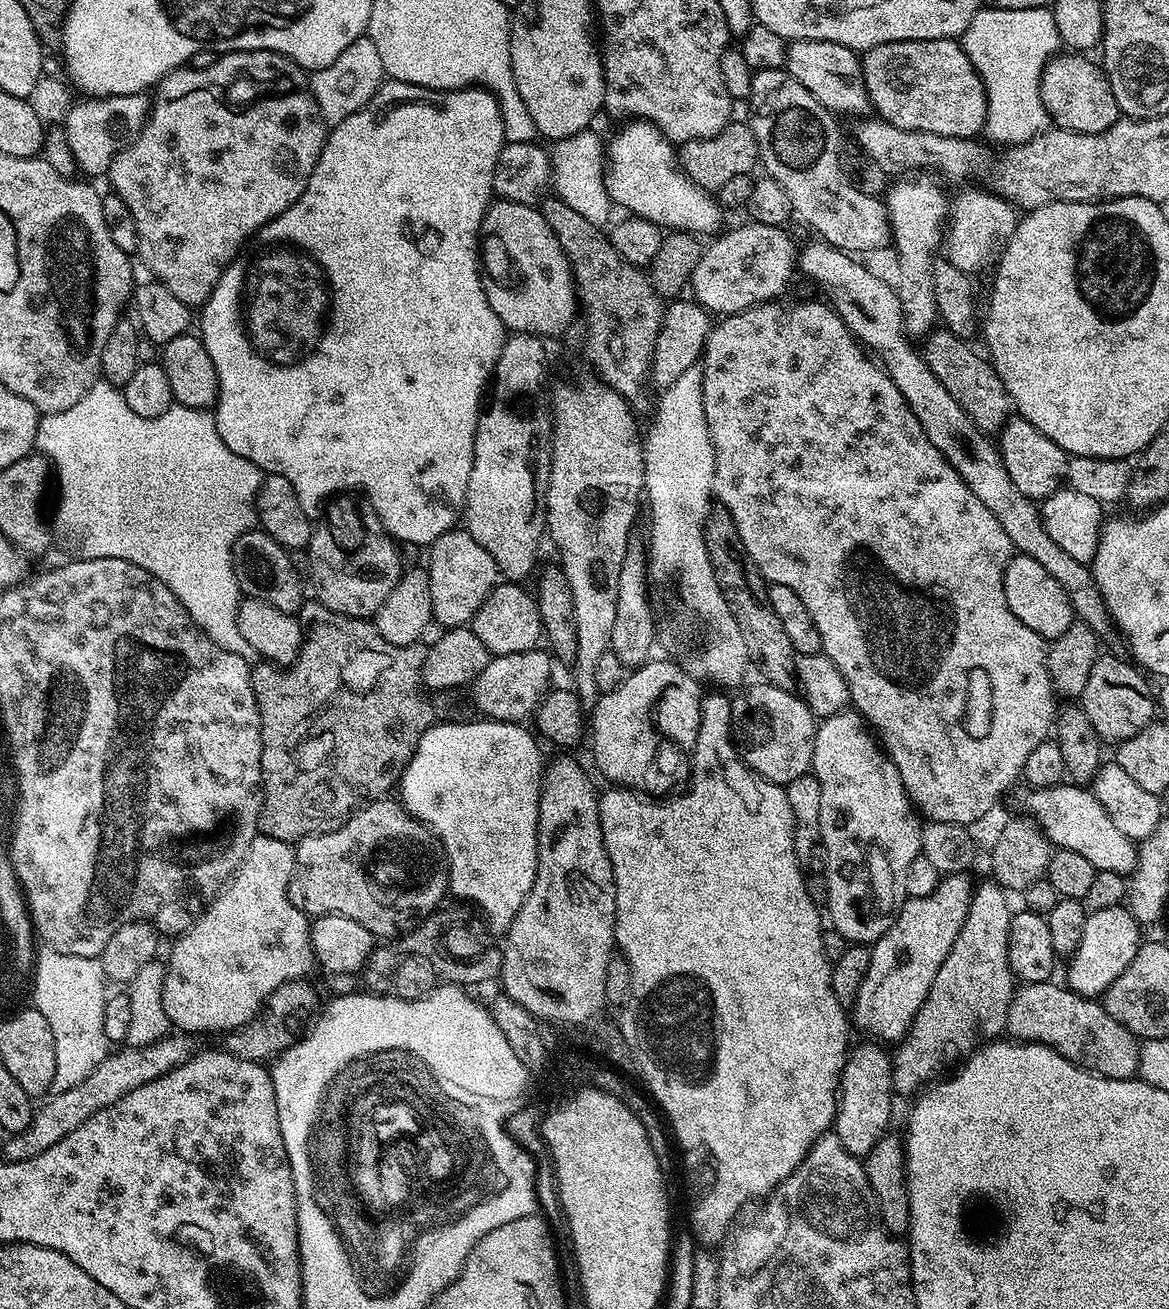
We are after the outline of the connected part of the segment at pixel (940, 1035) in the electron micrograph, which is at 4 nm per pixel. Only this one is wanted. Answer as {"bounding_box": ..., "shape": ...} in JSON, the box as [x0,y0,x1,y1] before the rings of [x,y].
{"bounding_box":[892,882,1014,1093],"shape":[[[995,882],[975,885],[962,930],[950,954],[946,954],[946,962],[942,962],[942,970],[938,970],[938,978],[934,978],[934,986],[930,986],[926,1002],[918,1010],[907,1036],[897,1047],[901,1048],[894,1052],[892,1083],[897,1093],[919,1093],[925,1085],[937,1079],[936,1071],[943,1064],[951,1060],[963,1061],[977,1048],[997,1039],[1007,1029],[1008,1007],[1014,991],[1012,967],[1008,961],[1008,939],[1014,908],[1008,905],[1008,899],[1009,893]]]}

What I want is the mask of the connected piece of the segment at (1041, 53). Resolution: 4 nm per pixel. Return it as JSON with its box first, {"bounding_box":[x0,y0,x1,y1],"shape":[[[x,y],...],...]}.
{"bounding_box":[960,6,1061,144],"shape":[[[986,6],[972,15],[960,45],[980,76],[987,98],[984,134],[994,142],[1025,144],[1050,124],[1040,96],[1041,74],[1061,47],[1060,35],[1049,8],[1006,10]]]}

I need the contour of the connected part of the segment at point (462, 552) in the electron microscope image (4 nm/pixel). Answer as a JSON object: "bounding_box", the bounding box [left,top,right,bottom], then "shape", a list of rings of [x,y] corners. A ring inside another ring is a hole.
{"bounding_box":[426,526,498,629],"shape":[[[457,526],[451,532],[442,534],[430,546],[426,571],[430,578],[432,618],[441,629],[459,628],[467,625],[484,604],[489,592],[498,583],[494,558],[474,542],[474,538],[463,527]]]}

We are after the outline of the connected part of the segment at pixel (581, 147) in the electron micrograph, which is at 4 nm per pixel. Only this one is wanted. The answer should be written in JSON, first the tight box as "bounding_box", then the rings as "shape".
{"bounding_box":[550,130,608,226],"shape":[[[585,130],[574,134],[565,140],[555,141],[550,148],[550,159],[552,161],[551,183],[556,184],[555,195],[566,202],[586,218],[586,222],[594,222],[601,226],[607,225],[608,208],[608,187],[604,184],[606,171],[606,148],[592,130]]]}

